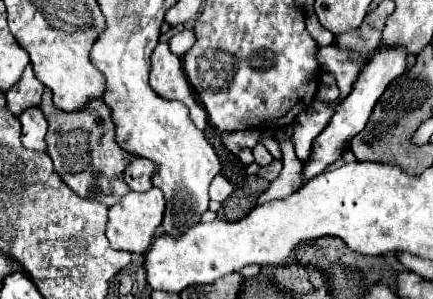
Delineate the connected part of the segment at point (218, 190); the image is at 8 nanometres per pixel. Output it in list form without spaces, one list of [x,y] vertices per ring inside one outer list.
[[[217,175],[209,187],[209,197],[211,201],[219,201],[223,203],[229,195],[233,193],[233,185],[223,177],[223,175]]]

